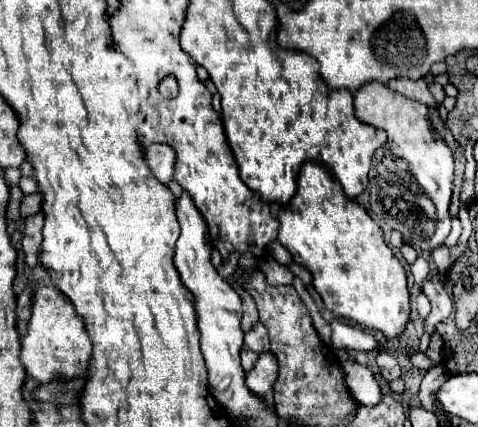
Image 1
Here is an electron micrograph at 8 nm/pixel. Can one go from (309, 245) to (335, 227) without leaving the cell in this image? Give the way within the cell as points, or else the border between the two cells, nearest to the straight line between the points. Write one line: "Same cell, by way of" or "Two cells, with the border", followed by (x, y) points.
Same cell, by way of (318, 236)

